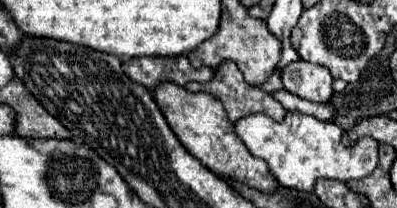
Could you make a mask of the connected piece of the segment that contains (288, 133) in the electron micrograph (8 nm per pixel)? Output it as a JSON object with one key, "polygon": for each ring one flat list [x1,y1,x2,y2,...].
{"polygon":[[287,111,285,119,277,123,261,113,249,115,235,123,237,135,243,139,247,149,269,163,271,173,285,187,297,187,299,191,313,191,317,179,337,179,351,181,363,179,373,173,379,163,377,151,379,143,375,139,359,139,353,147,345,147,341,137,345,129,331,121,319,121,313,115,305,115,299,111]]}

